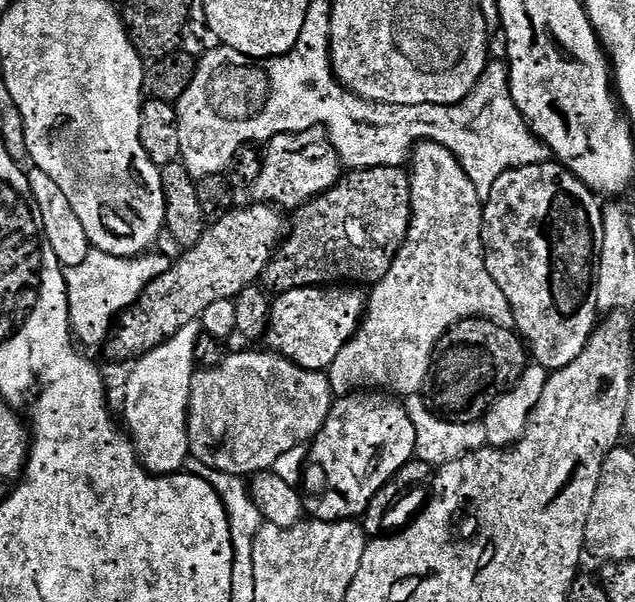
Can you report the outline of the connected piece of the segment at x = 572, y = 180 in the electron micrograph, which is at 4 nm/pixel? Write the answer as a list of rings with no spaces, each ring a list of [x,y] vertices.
[[[549,162],[512,168],[506,174],[502,174],[502,178],[498,178],[498,182],[494,182],[484,204],[484,257],[488,263],[488,269],[494,282],[498,282],[502,294],[506,294],[508,304],[514,313],[514,321],[516,320],[515,327],[518,329],[519,335],[526,341],[535,363],[541,364],[543,368],[549,370],[570,366],[570,362],[574,362],[574,358],[578,358],[578,354],[582,354],[582,350],[586,350],[589,338],[598,327],[596,316],[599,317],[602,312],[598,304],[598,277],[600,261],[604,259],[606,237],[604,234],[604,210],[601,201],[596,200],[599,200],[597,193],[582,183],[569,168],[559,162]]]

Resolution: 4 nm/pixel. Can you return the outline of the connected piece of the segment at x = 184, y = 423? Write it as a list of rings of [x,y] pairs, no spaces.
[[[199,323],[182,326],[178,334],[164,340],[154,350],[145,352],[135,361],[128,385],[124,388],[124,416],[128,419],[131,439],[145,468],[157,476],[174,476],[185,471],[188,456],[193,455],[192,433],[190,431],[190,409],[193,385],[198,379],[198,353],[202,328]]]

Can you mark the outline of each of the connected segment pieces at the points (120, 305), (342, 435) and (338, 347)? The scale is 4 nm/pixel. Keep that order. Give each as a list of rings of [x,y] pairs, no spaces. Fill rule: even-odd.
[[[99,250],[89,251],[86,262],[82,262],[82,266],[74,266],[66,272],[68,314],[75,335],[88,344],[100,344],[104,339],[105,343],[113,331],[117,317],[135,304],[136,299],[159,276],[166,274],[166,270],[170,270],[172,263],[169,257],[156,250],[135,258],[112,256],[109,252]]]
[[[360,390],[355,394],[344,394],[339,397],[332,405],[332,413],[328,415],[328,421],[324,423],[324,429],[320,432],[320,435],[316,437],[315,440],[311,441],[310,449],[312,448],[312,453],[306,456],[306,464],[308,460],[308,473],[304,476],[303,487],[306,489],[308,487],[307,495],[313,496],[316,499],[316,513],[315,515],[322,520],[350,520],[353,518],[360,518],[365,515],[368,511],[368,507],[371,504],[371,500],[376,497],[383,487],[398,474],[404,466],[406,466],[409,460],[416,456],[416,426],[412,421],[411,411],[406,407],[403,408],[399,404],[401,401],[397,399],[395,395],[385,394],[380,390]]]
[[[356,286],[295,288],[280,292],[272,305],[271,347],[307,368],[331,369],[334,358],[352,340],[366,313],[366,296]]]

